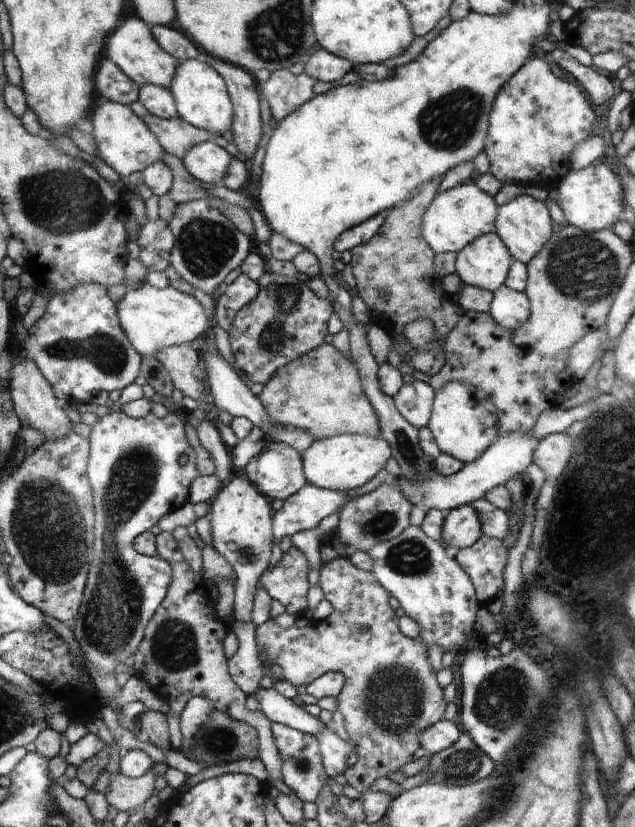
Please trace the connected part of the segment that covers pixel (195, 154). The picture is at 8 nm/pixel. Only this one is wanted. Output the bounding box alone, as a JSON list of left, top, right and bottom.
[182,140,234,185]

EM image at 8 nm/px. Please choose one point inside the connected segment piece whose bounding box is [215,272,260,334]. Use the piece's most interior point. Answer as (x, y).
(240, 290)

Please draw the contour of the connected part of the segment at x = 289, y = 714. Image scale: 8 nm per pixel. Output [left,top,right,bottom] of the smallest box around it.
[255,686,325,736]

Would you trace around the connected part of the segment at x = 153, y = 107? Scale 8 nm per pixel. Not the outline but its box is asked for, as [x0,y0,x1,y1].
[138,85,180,119]

